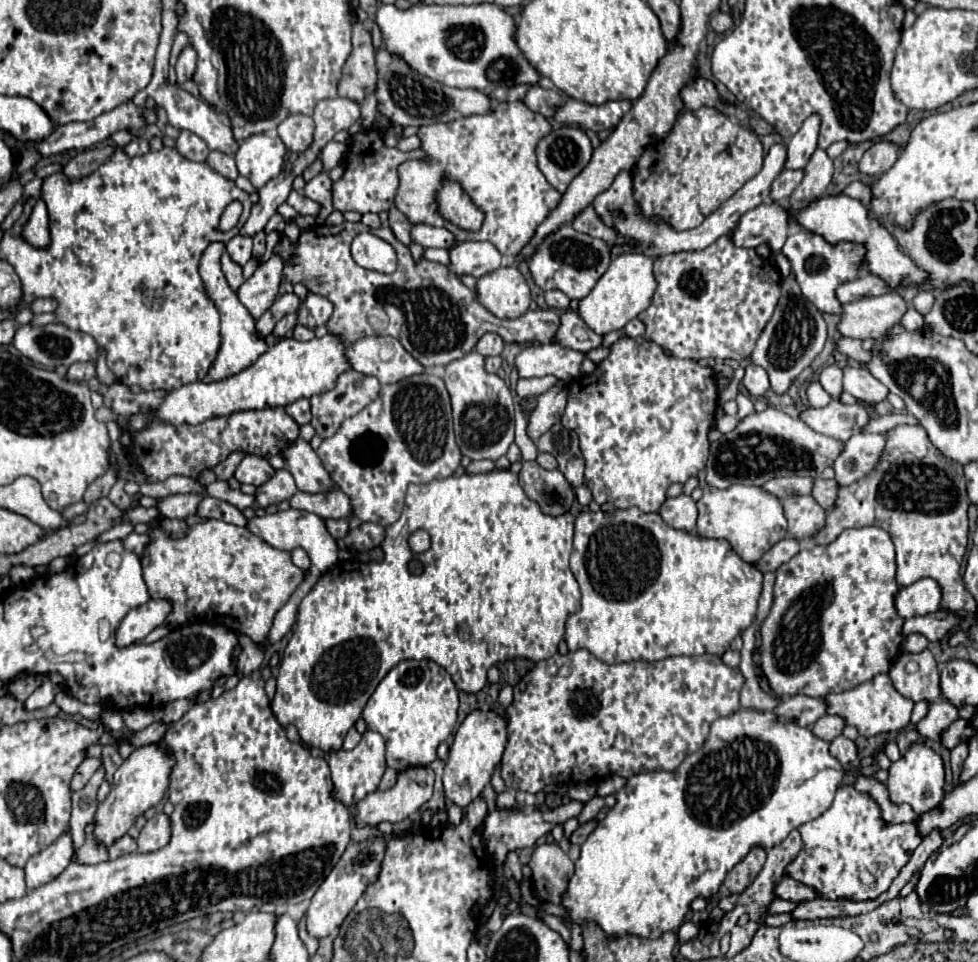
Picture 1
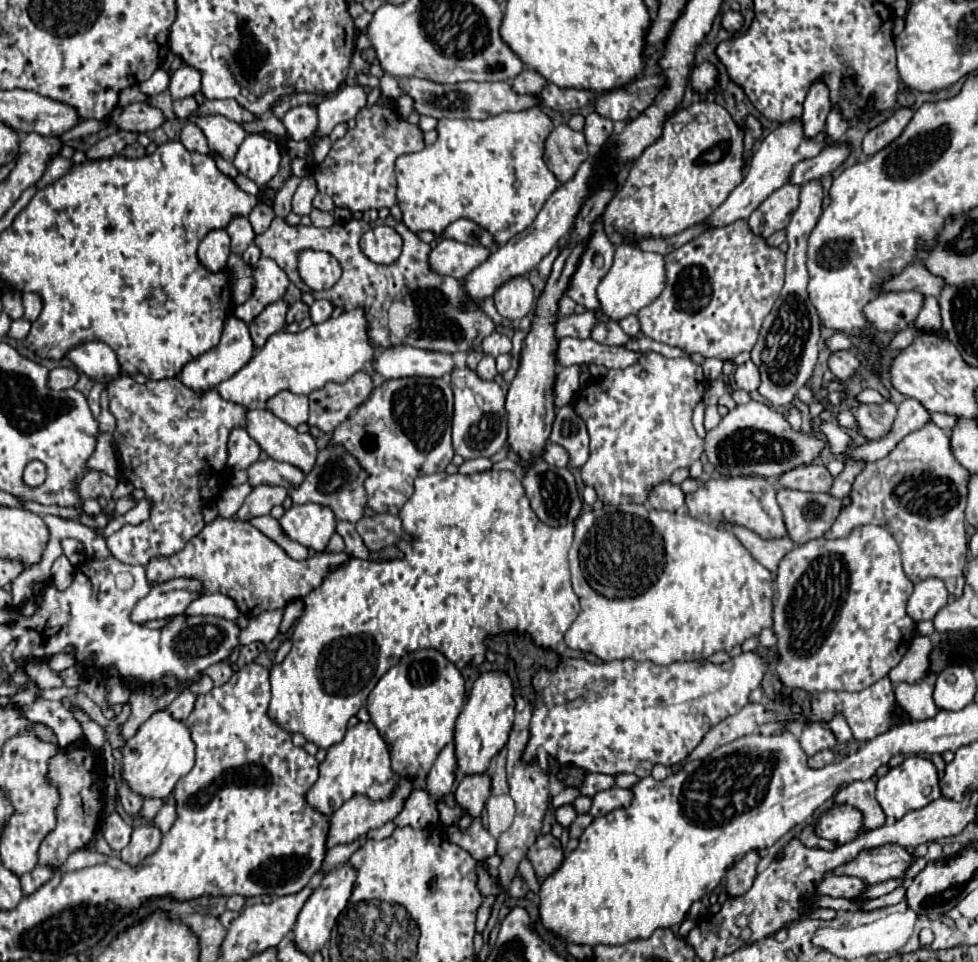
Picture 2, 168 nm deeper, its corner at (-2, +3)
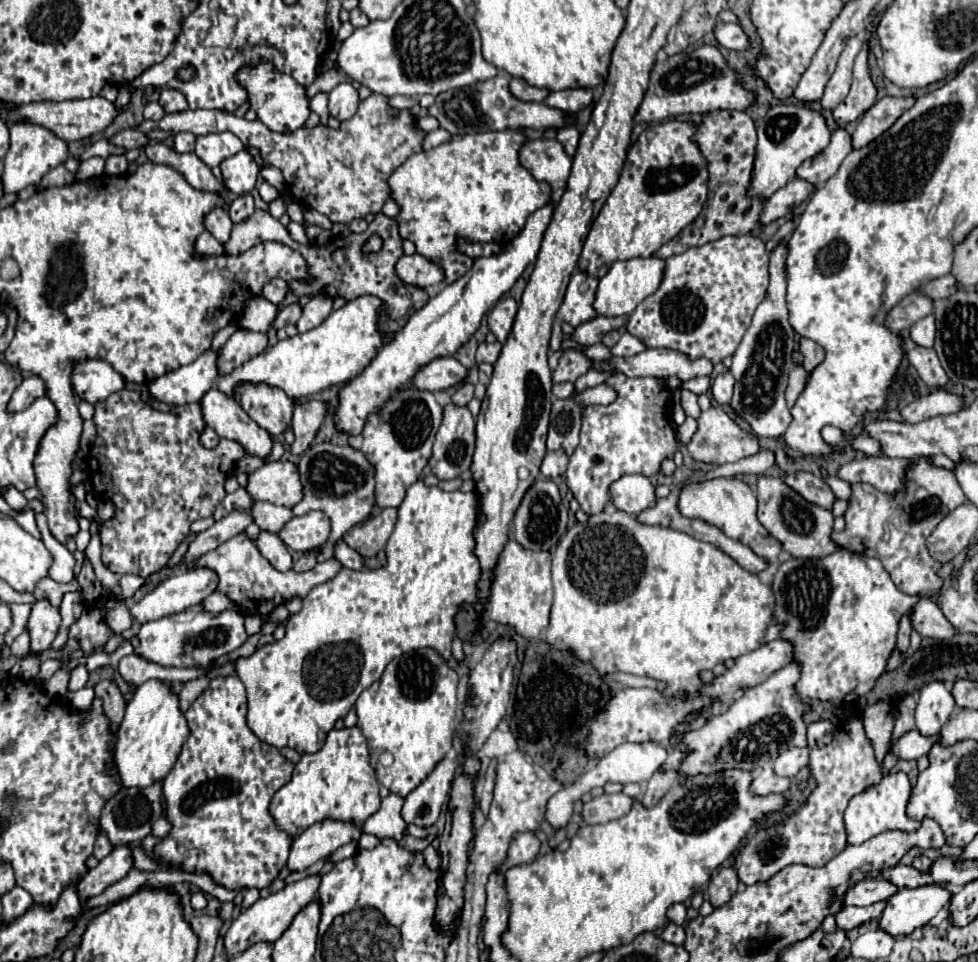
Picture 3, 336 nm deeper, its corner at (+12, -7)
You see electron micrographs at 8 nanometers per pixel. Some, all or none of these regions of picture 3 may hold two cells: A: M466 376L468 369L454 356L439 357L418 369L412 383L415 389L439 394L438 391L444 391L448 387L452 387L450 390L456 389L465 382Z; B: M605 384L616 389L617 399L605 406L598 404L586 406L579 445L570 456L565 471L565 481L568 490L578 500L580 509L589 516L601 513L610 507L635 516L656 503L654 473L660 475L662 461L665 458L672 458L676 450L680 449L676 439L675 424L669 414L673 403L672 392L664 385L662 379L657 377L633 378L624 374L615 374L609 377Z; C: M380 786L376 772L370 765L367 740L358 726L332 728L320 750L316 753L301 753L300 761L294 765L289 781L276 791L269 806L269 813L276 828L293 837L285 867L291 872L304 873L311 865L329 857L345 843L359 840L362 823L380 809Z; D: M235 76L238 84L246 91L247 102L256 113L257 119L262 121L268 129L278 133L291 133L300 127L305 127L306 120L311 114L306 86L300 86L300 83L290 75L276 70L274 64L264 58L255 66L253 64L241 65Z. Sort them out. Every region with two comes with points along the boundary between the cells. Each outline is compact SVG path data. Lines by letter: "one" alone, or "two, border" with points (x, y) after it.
A: one
B: two, border (652, 479), (641, 473), (622, 474), (607, 489), (611, 506)
C: two, border (359, 826), (353, 822), (326, 818), (314, 822), (293, 838)
D: one

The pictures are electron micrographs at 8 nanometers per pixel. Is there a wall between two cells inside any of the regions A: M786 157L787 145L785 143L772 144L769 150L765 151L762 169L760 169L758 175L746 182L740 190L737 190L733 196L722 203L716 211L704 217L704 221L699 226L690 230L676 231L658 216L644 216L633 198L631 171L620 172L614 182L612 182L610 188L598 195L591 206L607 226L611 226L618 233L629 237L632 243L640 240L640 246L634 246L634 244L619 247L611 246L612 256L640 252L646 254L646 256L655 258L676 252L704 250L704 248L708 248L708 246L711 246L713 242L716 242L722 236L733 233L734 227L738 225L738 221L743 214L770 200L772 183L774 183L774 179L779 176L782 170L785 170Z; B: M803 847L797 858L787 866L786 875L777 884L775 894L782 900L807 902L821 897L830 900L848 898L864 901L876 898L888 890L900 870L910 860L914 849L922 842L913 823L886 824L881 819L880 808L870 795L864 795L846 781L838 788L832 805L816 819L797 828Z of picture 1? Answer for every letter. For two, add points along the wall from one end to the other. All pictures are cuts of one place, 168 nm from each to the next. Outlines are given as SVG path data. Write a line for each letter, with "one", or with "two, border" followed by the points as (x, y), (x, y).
A: one
B: two, border (786, 875), (790, 875), (802, 883), (813, 887), (820, 896)

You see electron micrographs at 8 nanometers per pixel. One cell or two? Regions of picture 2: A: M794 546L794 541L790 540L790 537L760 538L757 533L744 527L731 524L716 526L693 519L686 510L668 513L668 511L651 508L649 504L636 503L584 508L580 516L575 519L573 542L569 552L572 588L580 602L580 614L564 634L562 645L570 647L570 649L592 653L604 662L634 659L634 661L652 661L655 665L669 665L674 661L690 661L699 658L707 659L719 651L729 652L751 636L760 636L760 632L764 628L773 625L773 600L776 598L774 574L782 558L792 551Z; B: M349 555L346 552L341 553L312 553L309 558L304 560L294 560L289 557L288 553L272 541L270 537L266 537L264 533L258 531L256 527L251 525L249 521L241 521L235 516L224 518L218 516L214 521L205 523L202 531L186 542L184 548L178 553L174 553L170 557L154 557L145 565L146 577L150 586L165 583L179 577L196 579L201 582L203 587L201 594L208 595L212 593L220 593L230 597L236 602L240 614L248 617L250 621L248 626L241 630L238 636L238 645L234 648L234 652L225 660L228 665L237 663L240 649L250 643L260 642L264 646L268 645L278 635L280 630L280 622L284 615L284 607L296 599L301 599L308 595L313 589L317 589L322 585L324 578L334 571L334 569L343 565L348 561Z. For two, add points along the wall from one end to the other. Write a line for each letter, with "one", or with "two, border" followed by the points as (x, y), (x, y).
A: two, border (722, 527), (727, 528), (748, 552), (773, 574)
B: two, border (282, 609), (263, 610), (249, 620)

